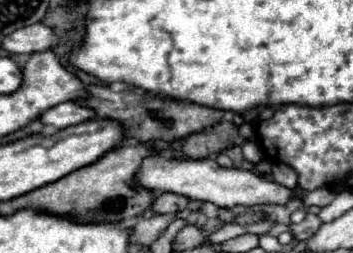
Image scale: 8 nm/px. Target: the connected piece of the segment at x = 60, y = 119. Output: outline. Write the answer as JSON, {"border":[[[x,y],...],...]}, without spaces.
{"border":[[[73,101],[59,103],[59,105],[43,111],[41,117],[39,117],[39,121],[43,125],[53,125],[55,129],[79,125],[79,123],[83,123],[87,119],[95,119],[95,111],[93,109],[87,109],[87,107],[79,107]]]}

